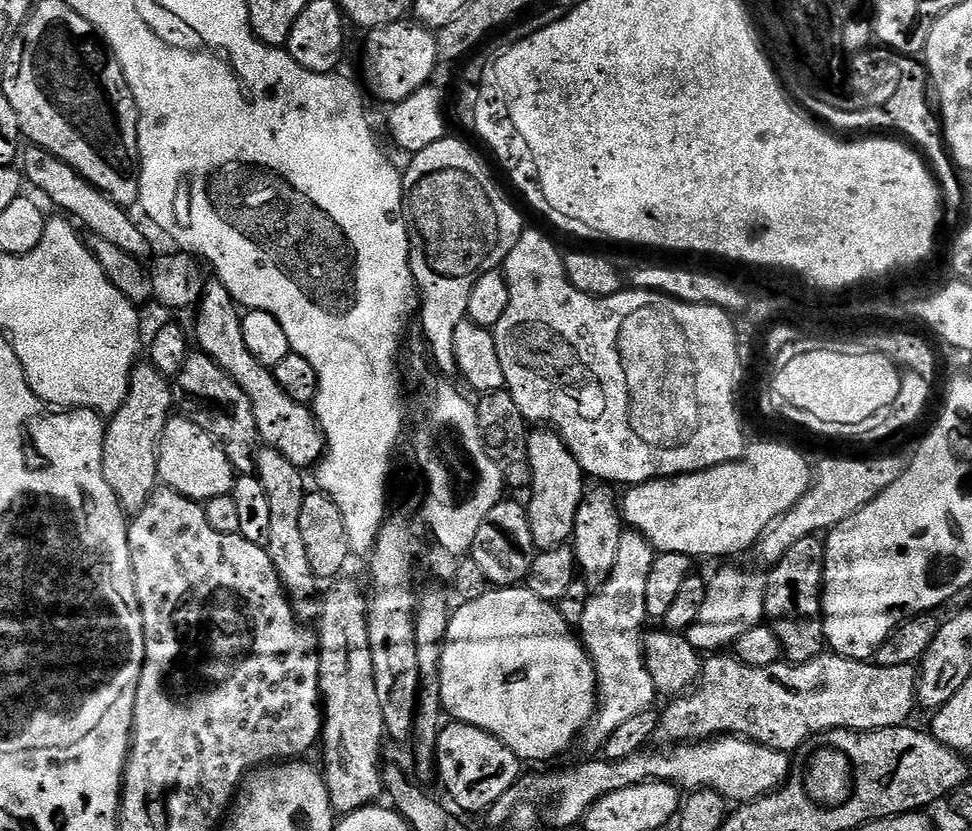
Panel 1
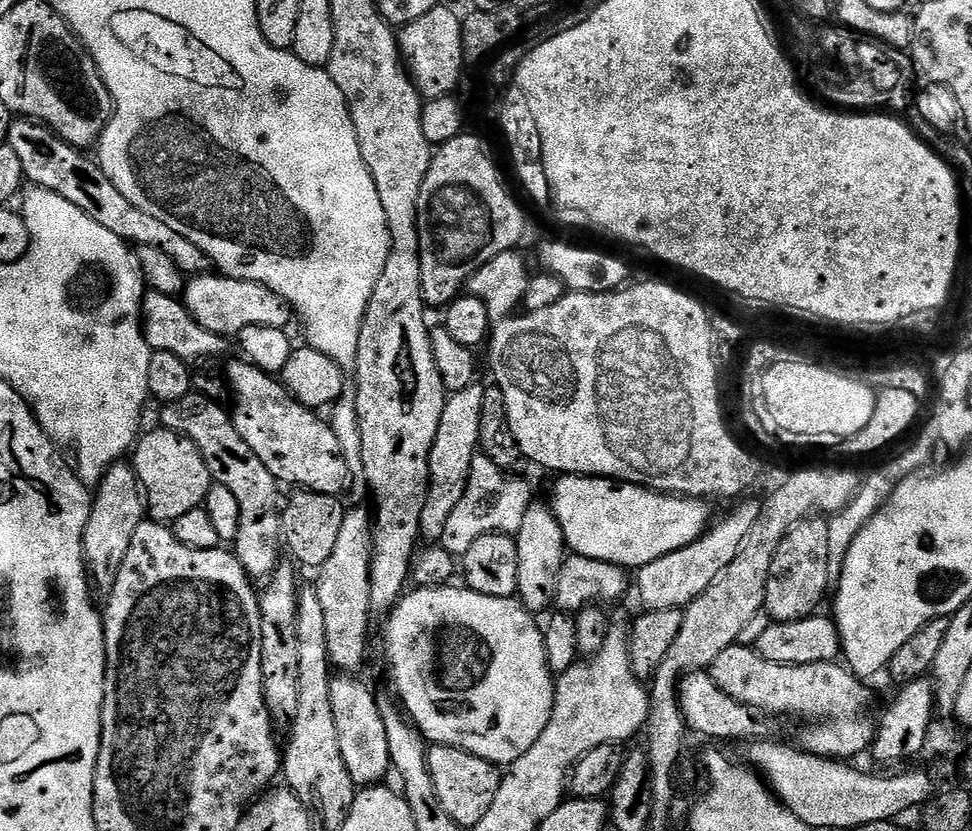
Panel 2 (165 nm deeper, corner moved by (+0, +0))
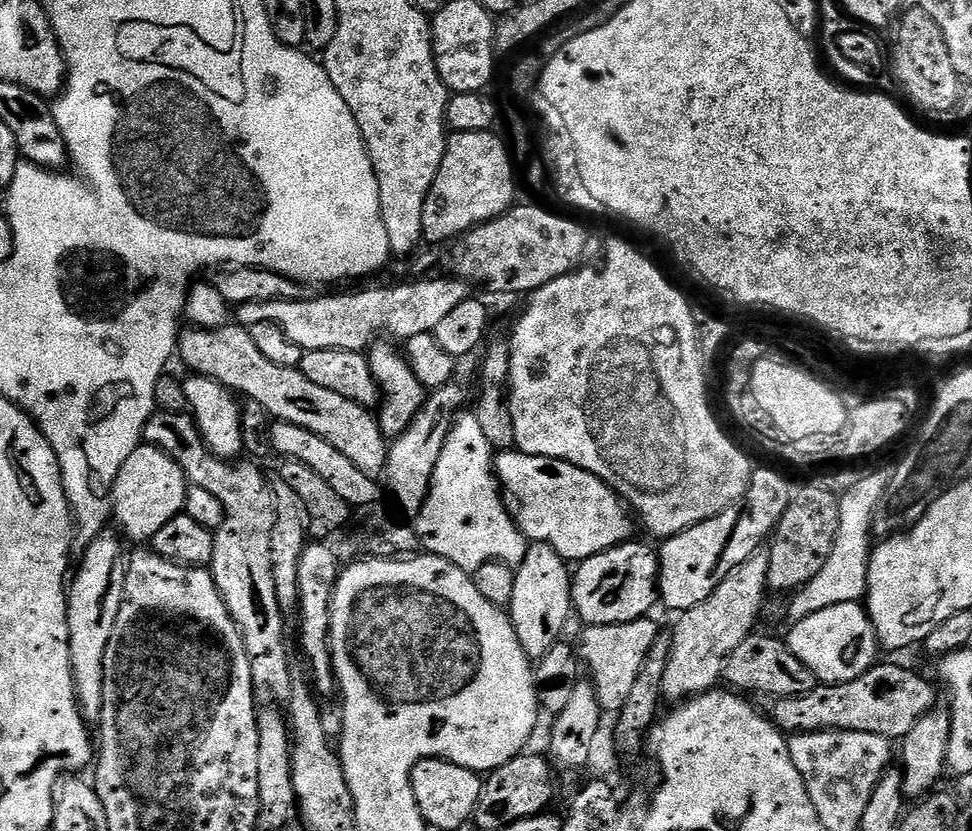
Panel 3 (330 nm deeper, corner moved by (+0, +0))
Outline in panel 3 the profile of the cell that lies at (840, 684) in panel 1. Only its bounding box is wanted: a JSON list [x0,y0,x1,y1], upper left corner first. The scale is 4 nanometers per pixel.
[723,634,818,698]

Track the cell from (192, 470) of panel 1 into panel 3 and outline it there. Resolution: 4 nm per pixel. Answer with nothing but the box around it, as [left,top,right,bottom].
[112,443,189,542]

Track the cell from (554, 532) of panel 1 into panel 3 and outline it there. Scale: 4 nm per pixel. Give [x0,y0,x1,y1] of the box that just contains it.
[510,543,573,662]

